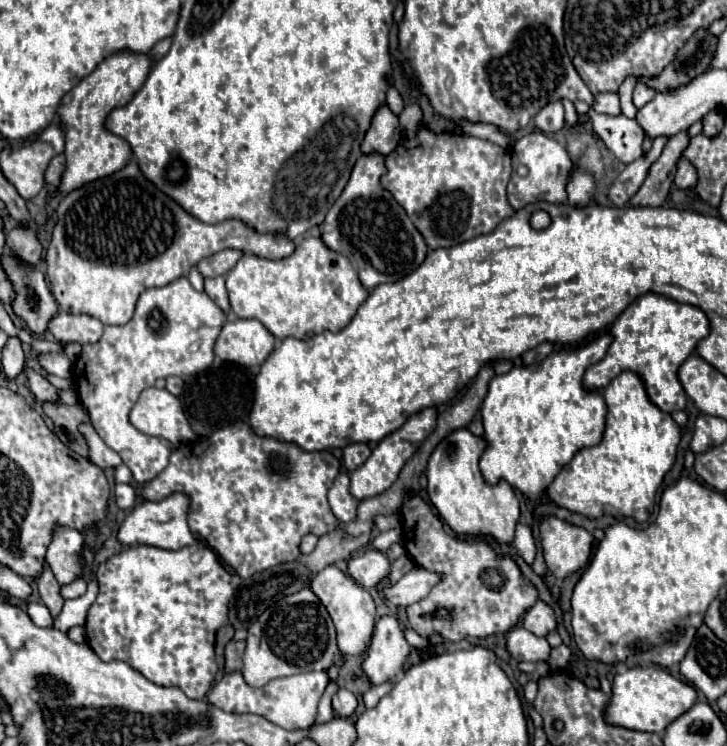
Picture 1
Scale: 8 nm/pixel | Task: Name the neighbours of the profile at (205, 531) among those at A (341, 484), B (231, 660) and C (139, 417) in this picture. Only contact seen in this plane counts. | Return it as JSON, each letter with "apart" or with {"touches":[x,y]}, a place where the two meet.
{"A":{"touches":[328,501]},"B":"apart","C":{"touches":[184,443]}}

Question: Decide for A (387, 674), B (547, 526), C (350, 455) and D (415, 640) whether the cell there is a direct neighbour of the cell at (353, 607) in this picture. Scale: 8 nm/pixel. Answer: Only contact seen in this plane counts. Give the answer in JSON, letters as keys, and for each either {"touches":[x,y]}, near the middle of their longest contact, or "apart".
{"A":{"touches":[371,638]},"B":"apart","C":"apart","D":"apart"}

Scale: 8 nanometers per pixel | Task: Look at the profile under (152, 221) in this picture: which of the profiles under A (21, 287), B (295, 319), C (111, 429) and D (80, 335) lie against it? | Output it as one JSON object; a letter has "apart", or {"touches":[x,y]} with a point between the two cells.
{"A":{"touches":[51,290]},"B":{"touches":[272,258]},"C":{"touches":[138,299]},"D":{"touches":[84,314]}}

